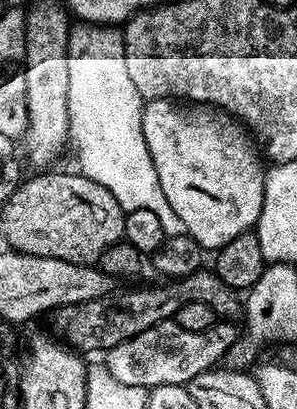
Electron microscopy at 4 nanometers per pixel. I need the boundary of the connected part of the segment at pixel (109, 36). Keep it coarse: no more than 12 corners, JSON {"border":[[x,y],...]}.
{"border":[[70,29],[67,110],[80,173],[122,210],[148,208],[177,238],[143,140],[142,99],[131,87],[124,35]]}

